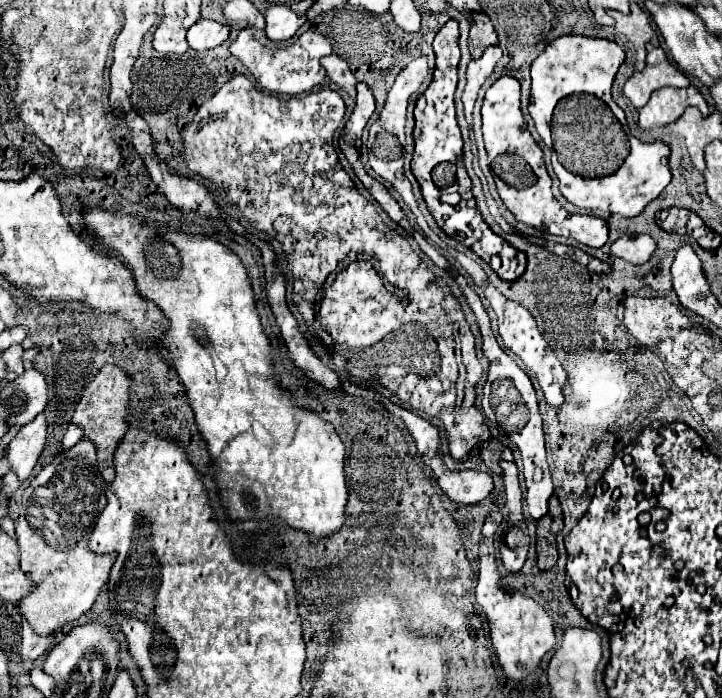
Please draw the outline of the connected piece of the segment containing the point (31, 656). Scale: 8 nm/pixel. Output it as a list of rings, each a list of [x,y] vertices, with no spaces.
[[[28,622],[24,624],[24,634],[22,634],[22,660],[34,662],[40,656],[44,656],[50,646],[54,644],[54,638],[38,638],[38,634],[28,626]]]

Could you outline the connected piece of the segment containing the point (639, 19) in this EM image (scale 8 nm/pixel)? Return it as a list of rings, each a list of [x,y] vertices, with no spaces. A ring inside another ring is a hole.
[[[636,2],[630,4],[630,14],[610,12],[610,16],[616,20],[616,30],[620,34],[624,34],[636,48],[644,46],[652,40],[654,28],[650,24],[650,18]]]

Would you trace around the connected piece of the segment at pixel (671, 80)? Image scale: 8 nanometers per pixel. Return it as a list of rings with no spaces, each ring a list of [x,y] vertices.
[[[648,46],[648,56],[646,56],[646,68],[642,72],[634,72],[626,84],[624,84],[624,94],[630,98],[630,102],[636,108],[642,108],[650,94],[662,86],[676,86],[684,88],[688,86],[690,80],[686,74],[682,74],[666,56],[666,52],[658,46]]]

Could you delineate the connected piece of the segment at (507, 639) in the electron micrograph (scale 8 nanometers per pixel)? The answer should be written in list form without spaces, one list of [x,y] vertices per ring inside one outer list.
[[[496,510],[492,512],[482,528],[482,540],[480,540],[480,574],[478,574],[478,586],[476,586],[476,602],[484,608],[488,622],[490,622],[490,638],[492,638],[492,648],[496,650],[498,664],[502,666],[502,672],[506,674],[508,680],[520,682],[528,674],[532,674],[542,656],[550,652],[556,646],[556,634],[554,634],[554,624],[552,618],[544,612],[544,608],[534,602],[532,598],[522,596],[520,592],[508,594],[500,582],[500,572],[498,564],[494,558],[494,532],[502,522],[502,514]]]

